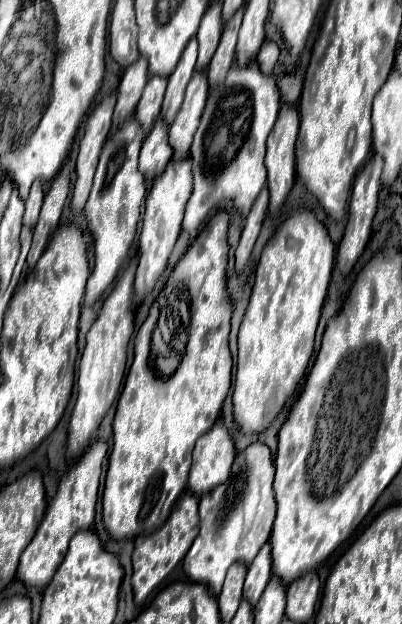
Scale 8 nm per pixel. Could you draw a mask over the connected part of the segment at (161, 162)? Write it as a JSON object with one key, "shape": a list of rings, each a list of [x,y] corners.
{"shape":[[[157,118],[157,124],[153,126],[153,130],[143,142],[141,156],[139,156],[139,170],[149,180],[159,176],[173,156],[173,148],[167,142],[167,132],[169,132],[169,126],[161,118]]]}

